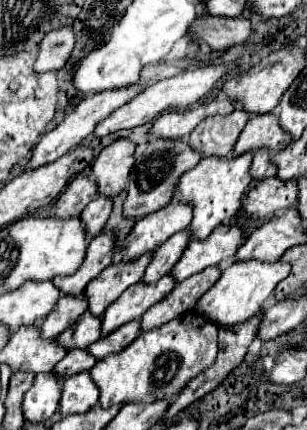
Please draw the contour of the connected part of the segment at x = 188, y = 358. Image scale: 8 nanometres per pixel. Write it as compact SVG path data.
M194 310L186 312L182 318L170 320L150 334L138 336L128 348L114 356L108 356L106 360L98 360L90 370L90 376L100 390L98 404L102 408L130 402L152 404L164 398L178 396L194 376L214 364L218 352L216 336L218 328L198 316L198 312Z

